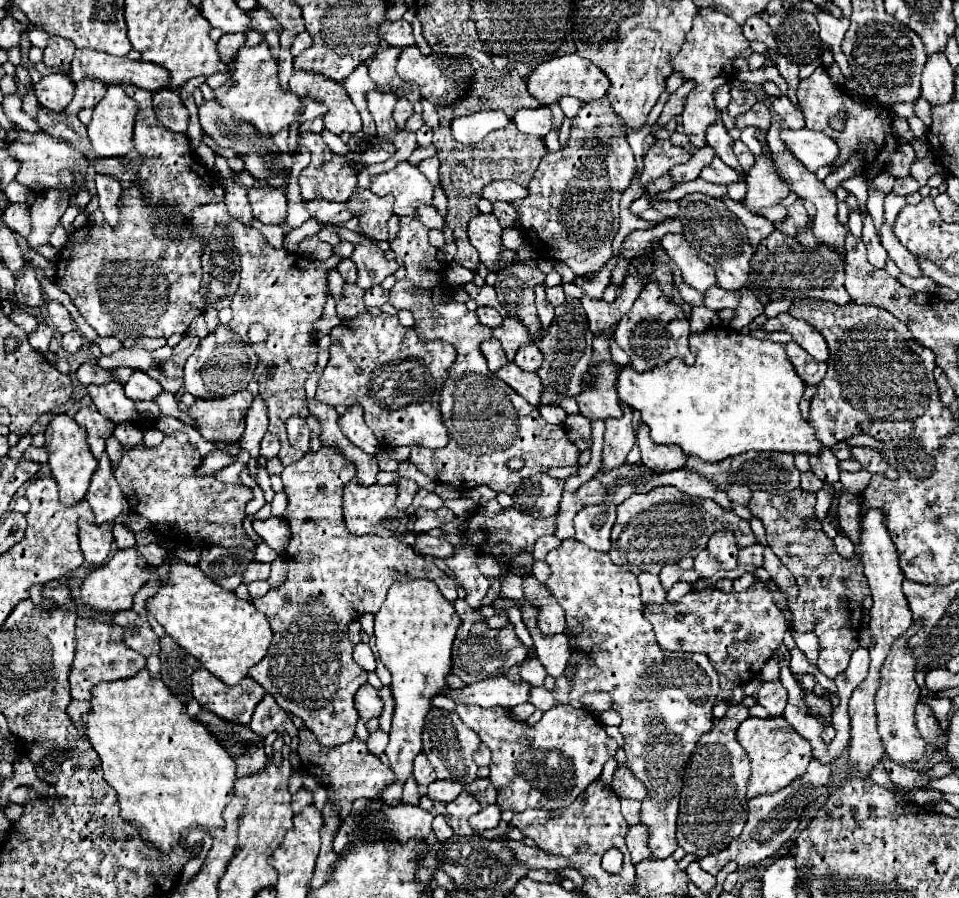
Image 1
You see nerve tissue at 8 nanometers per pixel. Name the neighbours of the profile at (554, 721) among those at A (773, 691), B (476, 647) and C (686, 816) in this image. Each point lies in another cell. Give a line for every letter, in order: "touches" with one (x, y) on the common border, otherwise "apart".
A: apart
B: apart
C: apart

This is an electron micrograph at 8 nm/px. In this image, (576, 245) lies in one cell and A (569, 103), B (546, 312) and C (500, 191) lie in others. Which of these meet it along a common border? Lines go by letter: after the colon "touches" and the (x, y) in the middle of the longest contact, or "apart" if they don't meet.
A: touches (577, 112)
B: apart
C: touches (524, 197)

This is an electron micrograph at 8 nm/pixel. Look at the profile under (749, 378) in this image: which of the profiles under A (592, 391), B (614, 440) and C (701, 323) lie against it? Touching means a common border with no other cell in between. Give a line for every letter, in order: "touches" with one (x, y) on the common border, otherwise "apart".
A: touches (615, 386)
B: touches (627, 405)
C: touches (705, 330)

